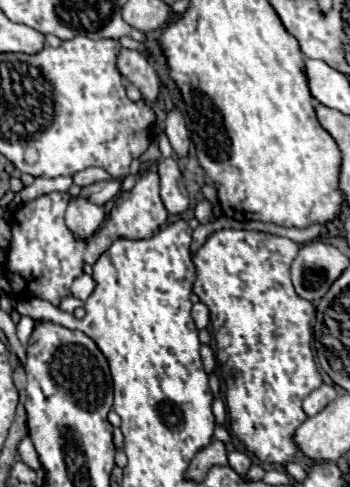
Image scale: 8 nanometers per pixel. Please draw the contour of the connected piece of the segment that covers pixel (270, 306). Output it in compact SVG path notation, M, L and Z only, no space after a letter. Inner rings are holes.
M224 228L224 230L216 230L208 236L208 240L204 242L204 246L192 254L192 262L196 268L196 282L194 282L194 294L210 308L210 320L214 326L214 336L216 336L216 358L218 364L222 368L222 376L226 380L226 406L228 406L229 427L233 436L238 438L240 442L246 444L246 448L250 452L254 452L262 462L268 464L286 464L286 460L294 458L298 454L298 446L294 440L294 432L296 428L306 420L306 414L302 410L302 400L314 390L320 388L322 384L322 376L318 372L318 366L314 362L314 354L312 354L312 326L310 322L316 316L316 310L312 306L312 302L300 298L290 282L290 264L298 254L298 244L282 238L282 236L274 236L274 234L264 234L264 232L252 232L252 230L232 230L232 228Z

